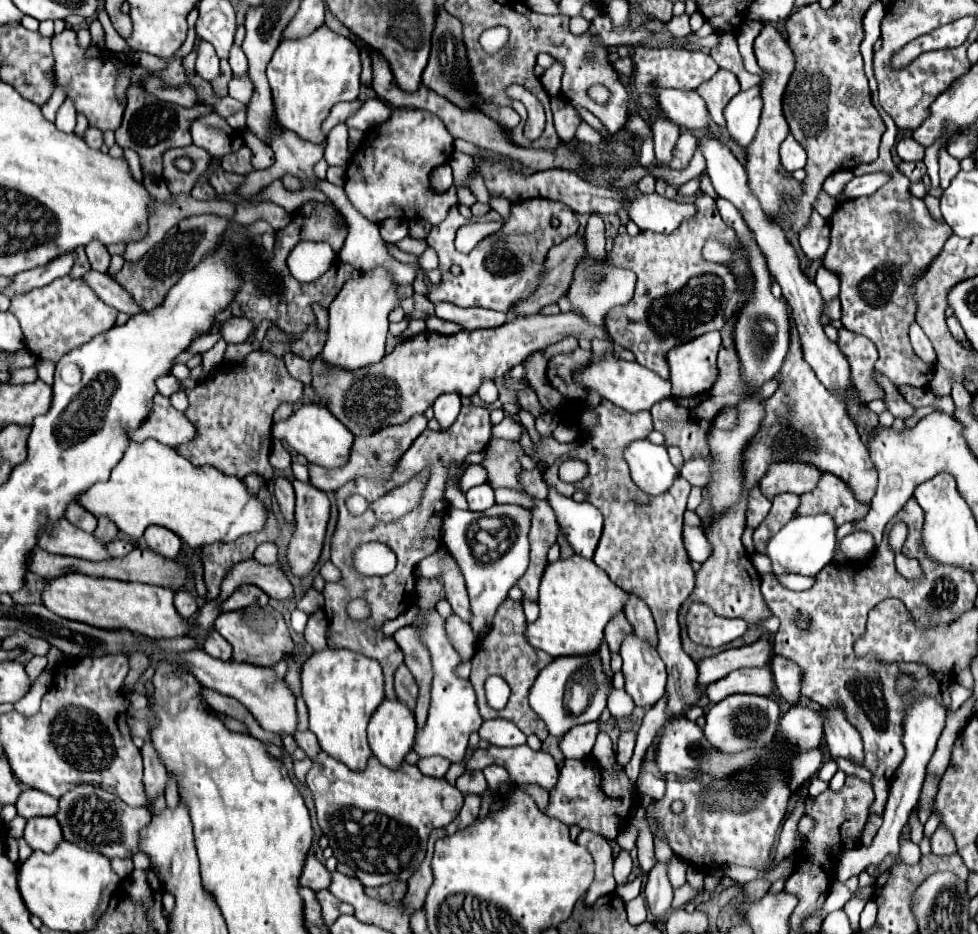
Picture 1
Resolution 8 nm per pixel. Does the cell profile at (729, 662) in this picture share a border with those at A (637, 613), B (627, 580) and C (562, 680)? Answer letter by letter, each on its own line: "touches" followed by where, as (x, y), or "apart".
A: apart
B: touches (696, 676)
C: apart

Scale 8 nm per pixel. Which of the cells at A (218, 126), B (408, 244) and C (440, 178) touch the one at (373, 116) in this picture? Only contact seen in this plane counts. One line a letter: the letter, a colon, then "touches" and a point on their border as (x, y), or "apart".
A: apart
B: apart
C: apart

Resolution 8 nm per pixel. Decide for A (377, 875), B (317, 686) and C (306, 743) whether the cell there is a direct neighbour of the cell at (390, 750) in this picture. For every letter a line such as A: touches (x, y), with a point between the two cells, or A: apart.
A: touches (386, 765)
B: touches (367, 726)
C: apart

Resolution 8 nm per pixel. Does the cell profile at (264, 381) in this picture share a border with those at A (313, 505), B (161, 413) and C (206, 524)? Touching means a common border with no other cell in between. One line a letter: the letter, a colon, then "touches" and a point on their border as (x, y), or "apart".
A: apart
B: touches (194, 431)
C: touches (205, 464)

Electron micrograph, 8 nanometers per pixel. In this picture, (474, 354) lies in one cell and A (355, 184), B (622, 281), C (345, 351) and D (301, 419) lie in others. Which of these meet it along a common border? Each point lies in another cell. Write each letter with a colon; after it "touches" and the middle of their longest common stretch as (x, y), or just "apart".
A: apart
B: touches (587, 321)
C: touches (361, 368)
D: touches (340, 421)

